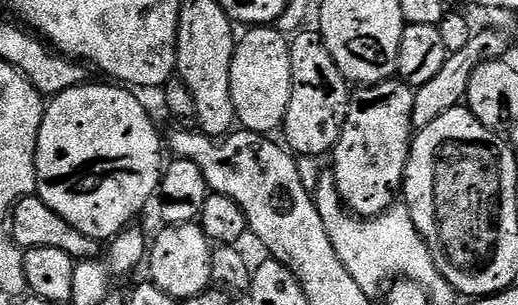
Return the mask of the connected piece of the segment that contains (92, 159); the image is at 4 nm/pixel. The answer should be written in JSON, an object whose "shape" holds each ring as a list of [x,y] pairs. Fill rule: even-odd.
{"shape":[[[84,82],[78,84],[76,88],[65,90],[59,96],[50,97],[49,103],[44,107],[43,121],[41,122],[41,130],[37,138],[37,150],[35,151],[35,186],[38,196],[45,202],[45,206],[49,206],[57,214],[61,214],[61,218],[65,218],[65,222],[69,222],[69,226],[77,226],[77,230],[81,234],[85,234],[90,240],[110,242],[124,228],[134,225],[138,221],[135,219],[138,218],[139,211],[150,200],[152,203],[156,199],[165,167],[165,159],[163,160],[165,140],[164,137],[163,140],[159,137],[159,132],[155,129],[155,124],[151,121],[151,116],[147,113],[146,106],[134,96],[134,94],[136,95],[134,91],[128,90],[126,87],[120,86],[115,82],[103,82],[107,84],[91,83]]]}

